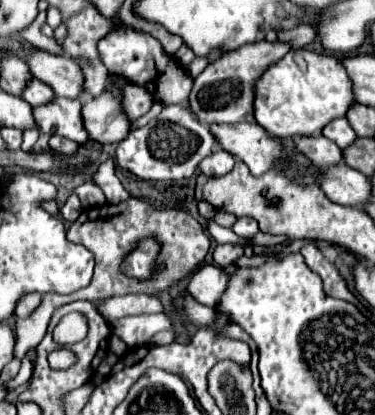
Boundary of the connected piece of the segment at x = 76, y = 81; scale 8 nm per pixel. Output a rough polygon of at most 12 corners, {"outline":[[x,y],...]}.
{"outline":[[27,57],[35,79],[59,97],[81,99],[85,79],[69,57]]}

